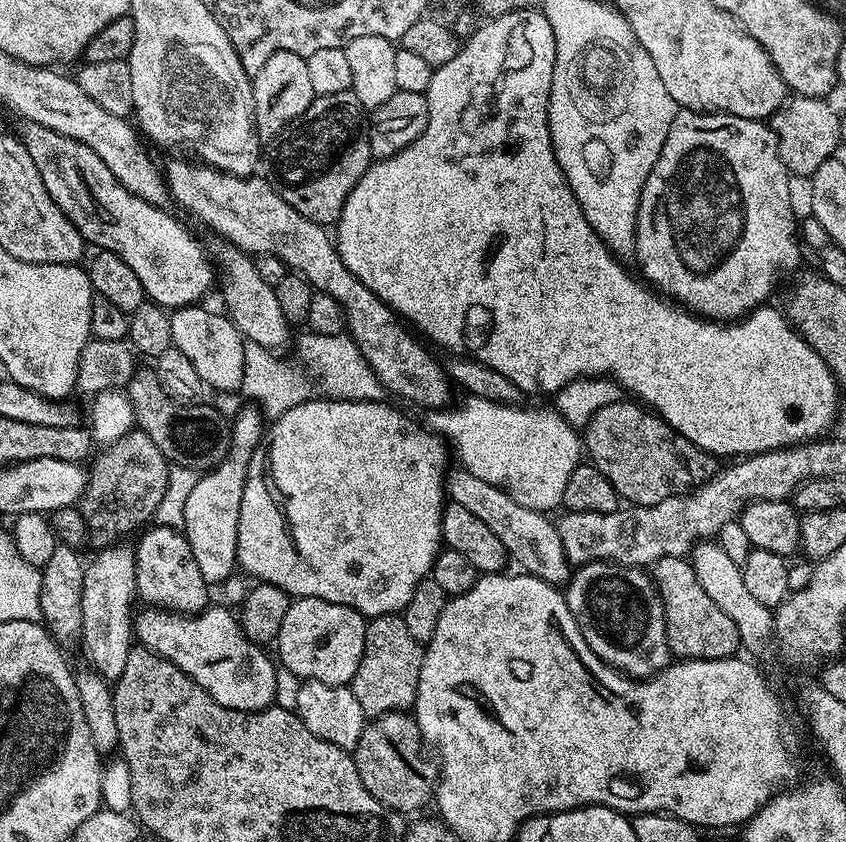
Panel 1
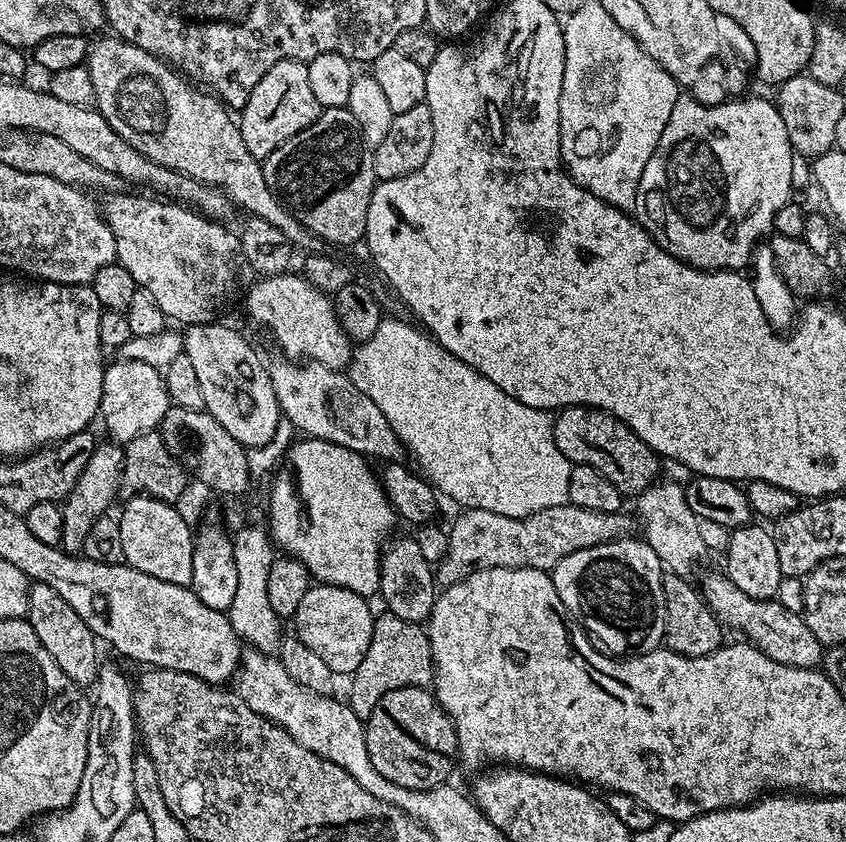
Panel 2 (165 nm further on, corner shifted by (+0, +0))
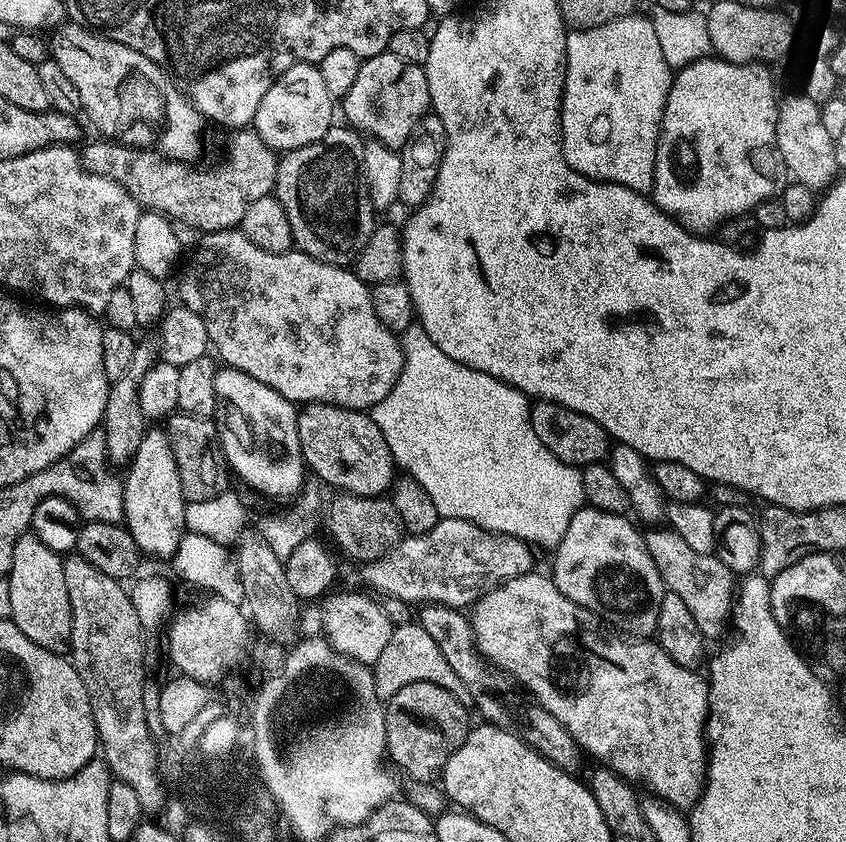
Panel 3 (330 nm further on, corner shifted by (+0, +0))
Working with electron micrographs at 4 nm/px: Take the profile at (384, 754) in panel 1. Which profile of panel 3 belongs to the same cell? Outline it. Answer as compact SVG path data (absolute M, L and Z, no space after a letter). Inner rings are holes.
M430 682L402 686L383 707L387 755L390 758L392 755L393 762L405 772L405 777L421 782L435 781L443 773L452 751L461 748L468 737L469 709L460 704L454 694Z

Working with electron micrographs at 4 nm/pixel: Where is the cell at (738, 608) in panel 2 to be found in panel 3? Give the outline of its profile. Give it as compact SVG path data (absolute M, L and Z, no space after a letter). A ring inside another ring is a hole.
M667 526L645 531L644 541L646 550L650 550L650 558L654 558L654 566L658 566L665 589L678 594L678 598L686 602L690 614L694 614L694 622L698 622L698 630L702 630L705 638L712 638L716 627L727 618L728 611L733 611L734 573L716 555L698 554L698 550L686 546L686 541L678 538L678 534Z

